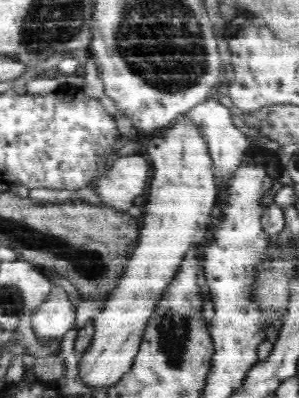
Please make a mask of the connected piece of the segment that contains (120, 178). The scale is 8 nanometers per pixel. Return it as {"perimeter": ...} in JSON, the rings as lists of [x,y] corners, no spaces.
{"perimeter":[[[142,154],[125,155],[118,157],[107,175],[95,182],[97,194],[102,202],[110,205],[120,211],[126,211],[134,205],[134,198],[142,196],[146,192],[146,186],[149,185],[150,163]]]}

